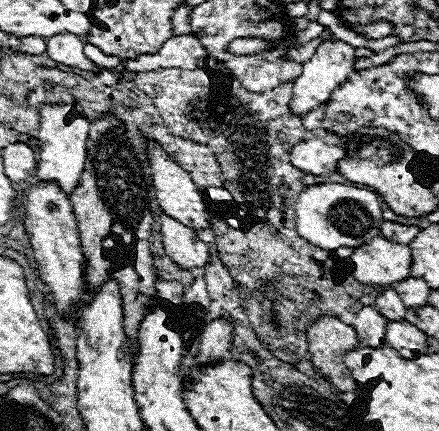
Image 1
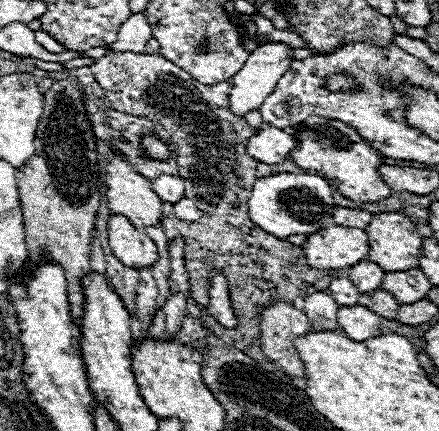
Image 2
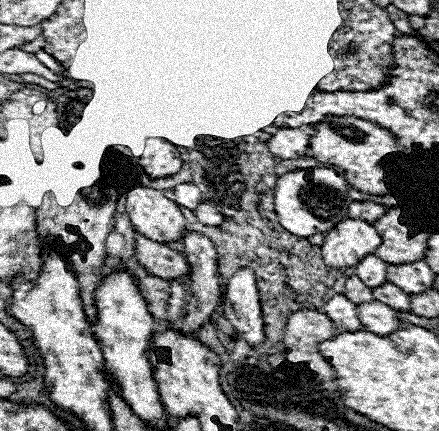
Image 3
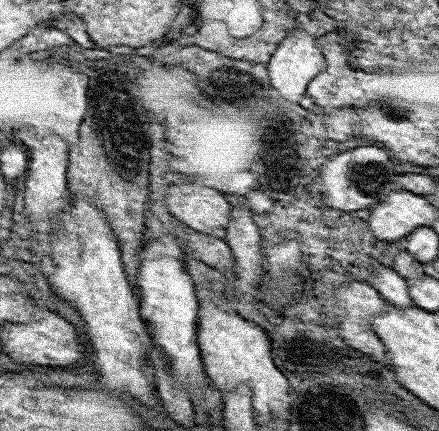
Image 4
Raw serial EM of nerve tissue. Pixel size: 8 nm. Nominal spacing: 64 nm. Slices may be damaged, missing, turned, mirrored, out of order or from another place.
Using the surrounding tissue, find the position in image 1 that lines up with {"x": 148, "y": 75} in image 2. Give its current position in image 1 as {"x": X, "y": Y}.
{"x": 197, "y": 89}

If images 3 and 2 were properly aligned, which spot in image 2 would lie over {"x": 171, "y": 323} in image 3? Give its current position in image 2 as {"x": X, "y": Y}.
{"x": 149, "y": 318}

